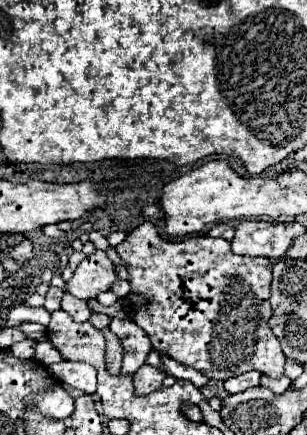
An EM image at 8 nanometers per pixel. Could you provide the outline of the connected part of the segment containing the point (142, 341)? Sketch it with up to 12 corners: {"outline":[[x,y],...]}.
{"outline":[[112,318],[124,348],[120,374],[136,374],[152,352],[148,334],[132,320]]}

